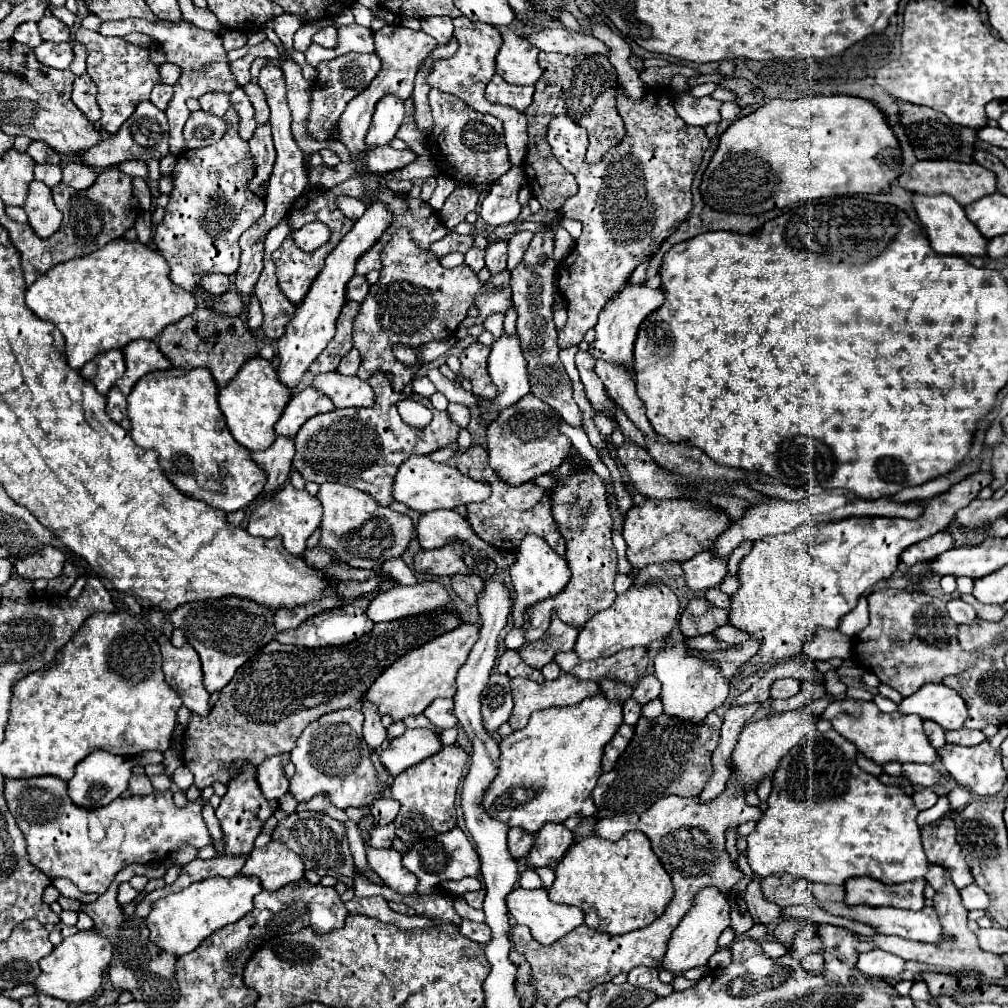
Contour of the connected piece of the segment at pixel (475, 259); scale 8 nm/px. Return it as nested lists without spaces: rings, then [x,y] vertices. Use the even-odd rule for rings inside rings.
[[[472,247],[466,255],[464,255],[464,263],[470,267],[470,269],[482,269],[484,267],[484,251]]]

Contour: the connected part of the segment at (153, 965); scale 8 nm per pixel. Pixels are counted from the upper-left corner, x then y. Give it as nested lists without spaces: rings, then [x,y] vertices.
[[[132,864],[117,873],[110,885],[110,891],[98,897],[96,903],[82,903],[80,911],[88,913],[94,919],[94,925],[98,931],[112,943],[114,957],[110,963],[110,983],[118,991],[130,991],[134,995],[134,1001],[142,1001],[146,1005],[174,1005],[174,999],[178,999],[178,987],[174,979],[174,955],[166,955],[166,951],[158,951],[146,935],[144,919],[138,917],[126,917],[122,913],[120,903],[116,901],[117,889],[122,882],[128,882],[135,875],[145,875],[146,865]]]

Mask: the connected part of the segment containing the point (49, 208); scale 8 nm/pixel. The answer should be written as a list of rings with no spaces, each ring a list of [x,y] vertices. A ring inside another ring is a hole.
[[[32,181],[28,185],[28,197],[22,209],[28,215],[28,225],[38,237],[50,237],[62,223],[62,213],[54,205],[50,189],[40,181]]]

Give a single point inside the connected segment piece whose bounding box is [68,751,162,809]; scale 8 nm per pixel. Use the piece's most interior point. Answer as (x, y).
(101, 777)

